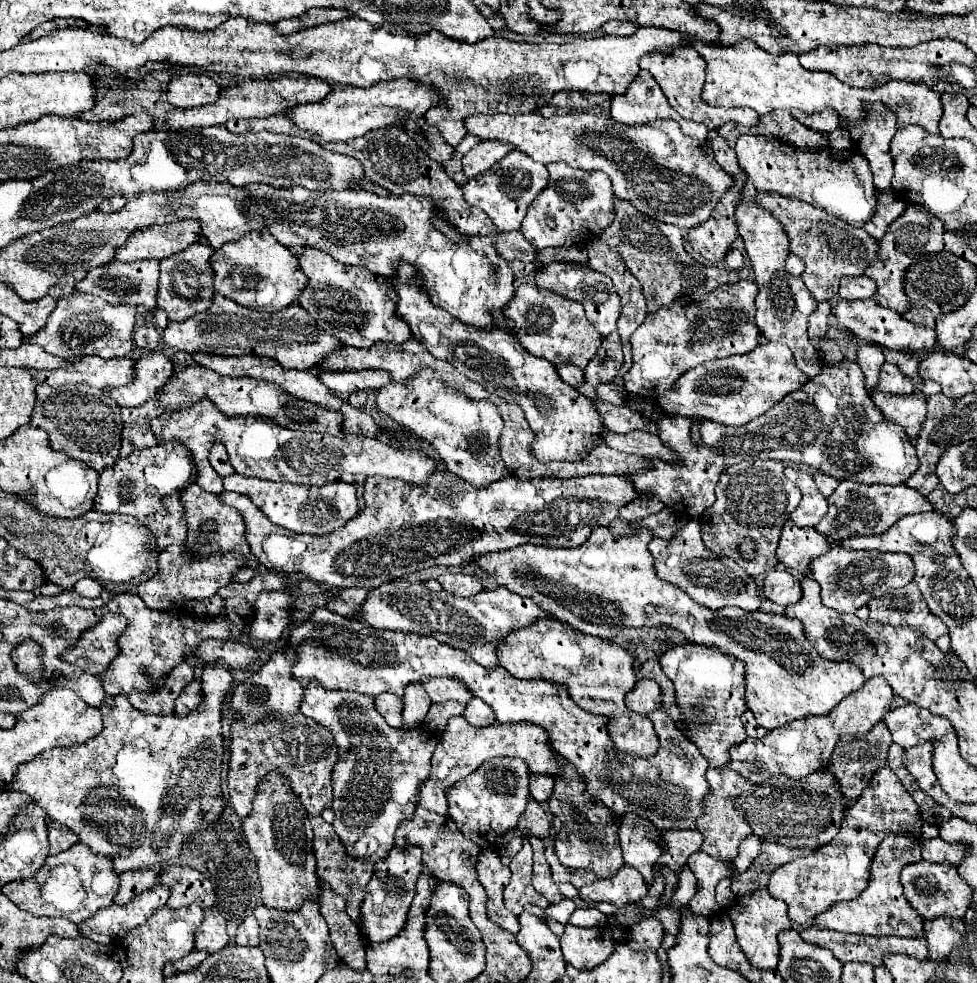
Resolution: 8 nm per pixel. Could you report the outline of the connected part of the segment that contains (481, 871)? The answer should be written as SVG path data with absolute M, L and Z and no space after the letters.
M485 848L477 856L477 878L483 882L487 894L487 913L489 918L501 928L517 935L520 931L519 915L509 912L503 906L503 890L509 884L511 870L501 864L499 854L493 848Z

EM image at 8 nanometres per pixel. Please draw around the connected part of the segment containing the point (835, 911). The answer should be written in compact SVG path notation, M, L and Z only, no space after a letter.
M895 836L885 838L873 858L871 864L871 878L869 886L863 890L863 894L851 902L835 904L827 914L819 914L815 924L827 926L839 932L859 932L859 934L875 934L875 936L907 936L917 938L924 934L924 918L921 917L903 896L903 886L899 882L899 874L905 866L915 864L921 860L921 846L919 840L907 838L907 836Z

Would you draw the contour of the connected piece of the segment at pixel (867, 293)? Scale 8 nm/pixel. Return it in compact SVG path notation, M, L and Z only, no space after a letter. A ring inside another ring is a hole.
M843 276L839 296L843 300L865 300L877 292L875 282L869 276Z

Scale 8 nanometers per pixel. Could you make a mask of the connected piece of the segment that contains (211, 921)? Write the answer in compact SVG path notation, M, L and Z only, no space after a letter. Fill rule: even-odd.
M207 908L205 920L195 934L195 948L213 954L213 952L221 950L223 946L227 946L227 942L229 942L229 938L227 938L225 918L219 914L219 910Z

